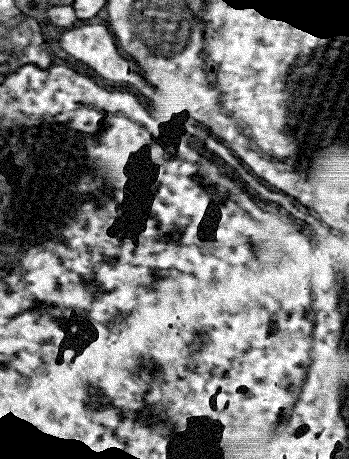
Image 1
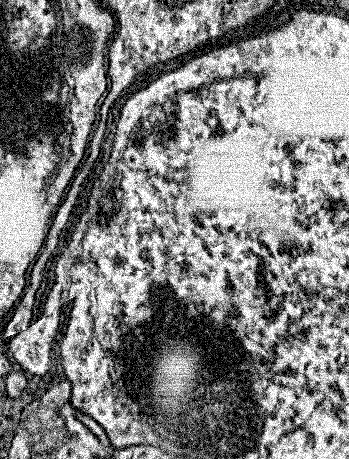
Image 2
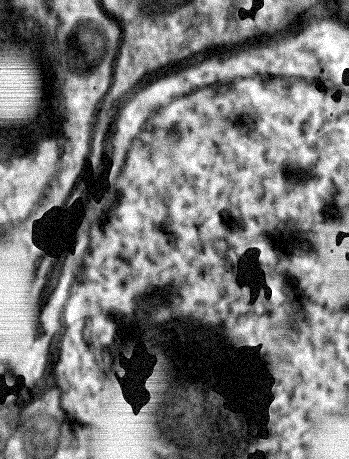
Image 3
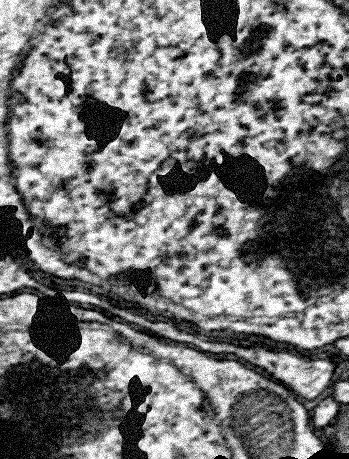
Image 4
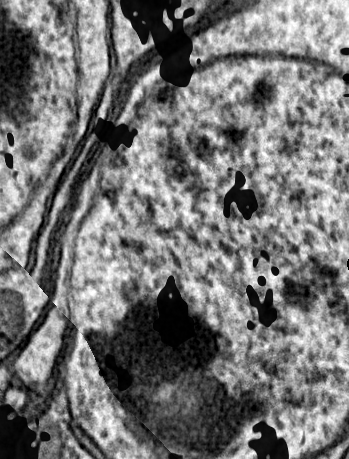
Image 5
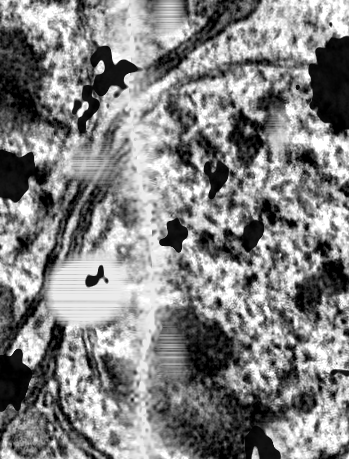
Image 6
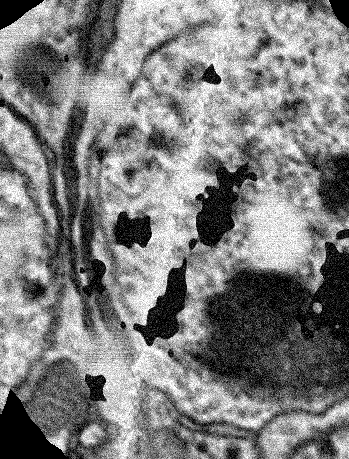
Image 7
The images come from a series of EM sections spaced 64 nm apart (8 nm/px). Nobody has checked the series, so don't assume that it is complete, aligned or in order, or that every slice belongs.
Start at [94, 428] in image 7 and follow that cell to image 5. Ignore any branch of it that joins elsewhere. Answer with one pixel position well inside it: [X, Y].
[0, 378]

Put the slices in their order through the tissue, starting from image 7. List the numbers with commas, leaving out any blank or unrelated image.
7, 6, 5, 4, 2, 1, 3

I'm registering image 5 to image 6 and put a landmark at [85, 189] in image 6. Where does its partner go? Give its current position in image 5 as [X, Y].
[71, 167]

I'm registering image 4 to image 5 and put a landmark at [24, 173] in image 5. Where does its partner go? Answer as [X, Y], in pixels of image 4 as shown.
[142, 370]

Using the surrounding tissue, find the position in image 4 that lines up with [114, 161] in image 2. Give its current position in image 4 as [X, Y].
[103, 280]

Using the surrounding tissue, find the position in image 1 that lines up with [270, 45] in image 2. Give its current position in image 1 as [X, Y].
[333, 387]

